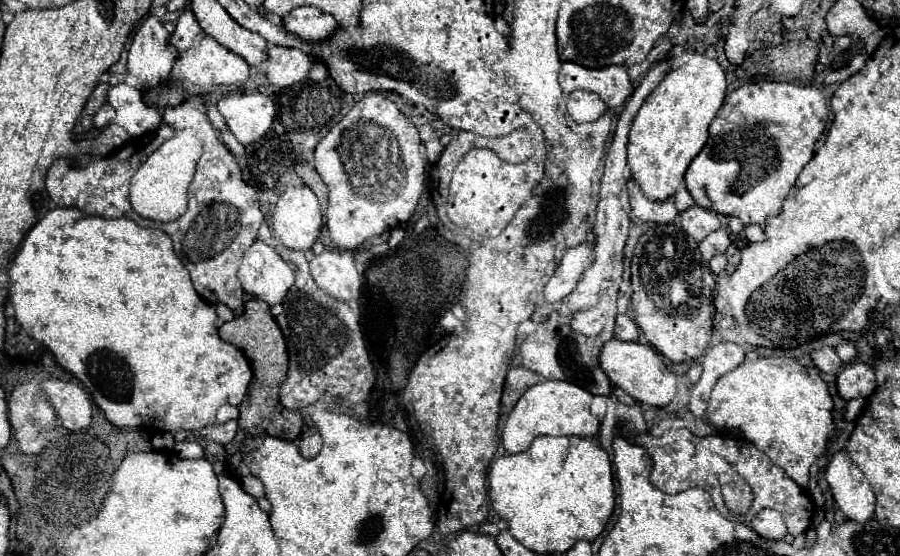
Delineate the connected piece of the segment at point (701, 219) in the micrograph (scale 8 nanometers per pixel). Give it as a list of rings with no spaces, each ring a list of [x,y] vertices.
[[[689,207],[681,213],[681,227],[687,231],[687,235],[691,235],[699,243],[711,231],[719,229],[721,223],[713,211],[701,207]]]

